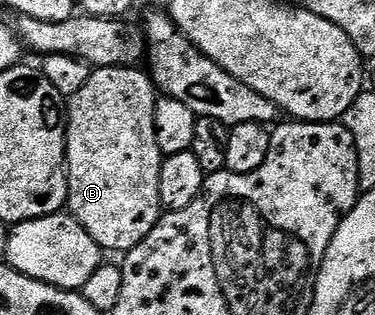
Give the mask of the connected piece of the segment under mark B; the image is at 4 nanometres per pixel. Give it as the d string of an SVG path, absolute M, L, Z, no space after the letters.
M100 66L92 69L89 84L69 99L67 124L67 205L75 218L93 236L100 251L132 250L160 220L159 181L165 155L157 148L155 103L157 87L150 73L130 66Z

